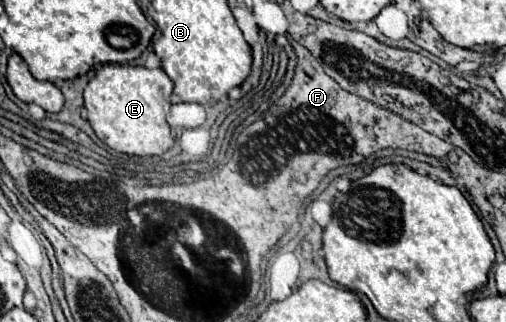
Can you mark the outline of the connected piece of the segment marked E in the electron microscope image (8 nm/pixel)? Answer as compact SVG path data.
M128 63L103 64L84 90L88 122L94 134L112 150L130 156L162 156L174 146L164 104L172 94L172 80L162 68L150 70Z

